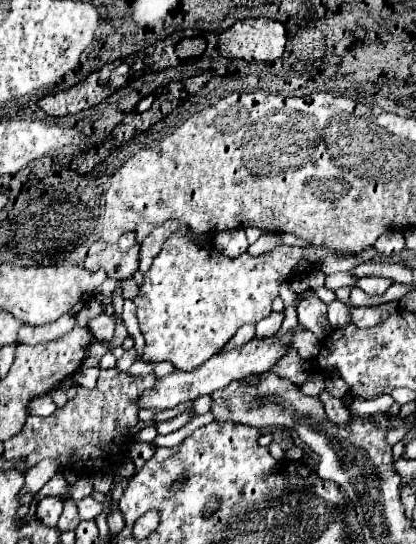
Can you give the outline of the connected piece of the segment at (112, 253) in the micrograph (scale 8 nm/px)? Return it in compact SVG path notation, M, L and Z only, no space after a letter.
M125 232L115 244L97 254L89 254L83 262L83 268L93 272L103 268L107 276L115 280L133 276L133 272L139 268L139 246L135 242L135 234Z

